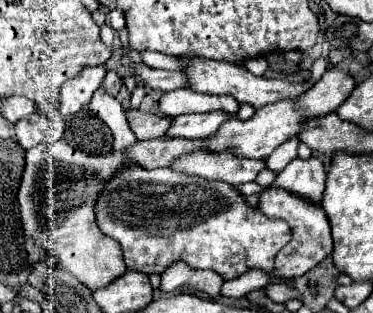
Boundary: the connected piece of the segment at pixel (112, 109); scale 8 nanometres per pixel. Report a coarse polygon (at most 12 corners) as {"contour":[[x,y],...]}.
{"contour":[[103,87],[93,93],[89,107],[109,125],[113,149],[137,143],[121,103]]}

